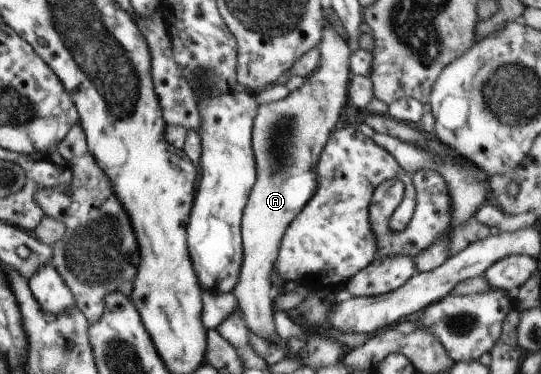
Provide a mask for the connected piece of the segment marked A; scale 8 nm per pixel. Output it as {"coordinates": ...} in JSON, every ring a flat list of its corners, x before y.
{"coordinates":[[325,24,318,49,321,53,319,68,309,75,300,89,290,92,285,99,259,104,253,123,257,178,243,211,243,266,233,294,248,330,265,340,275,340,270,273,279,254,281,238,287,226,311,200,317,186,316,168,321,151,335,130,342,109,350,107,347,93,351,44]]}

